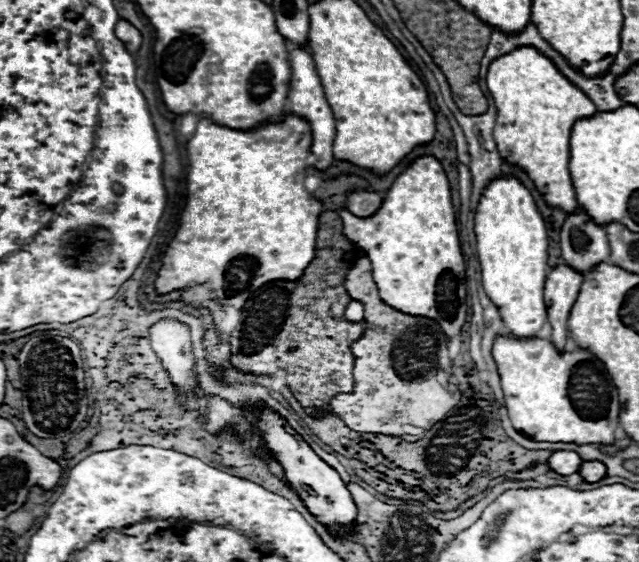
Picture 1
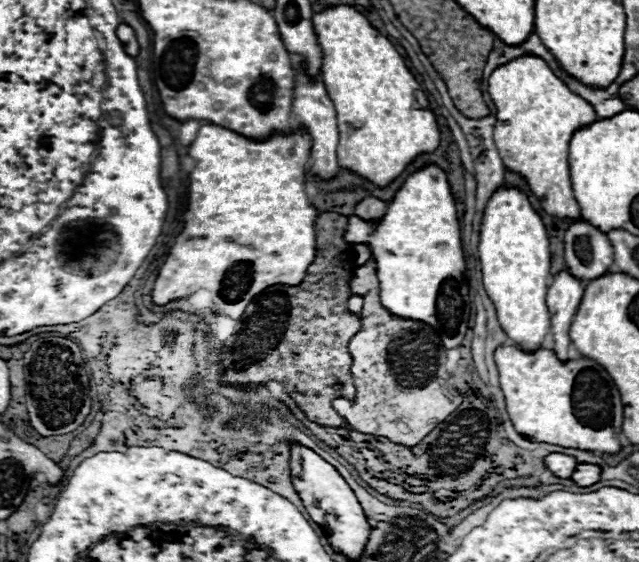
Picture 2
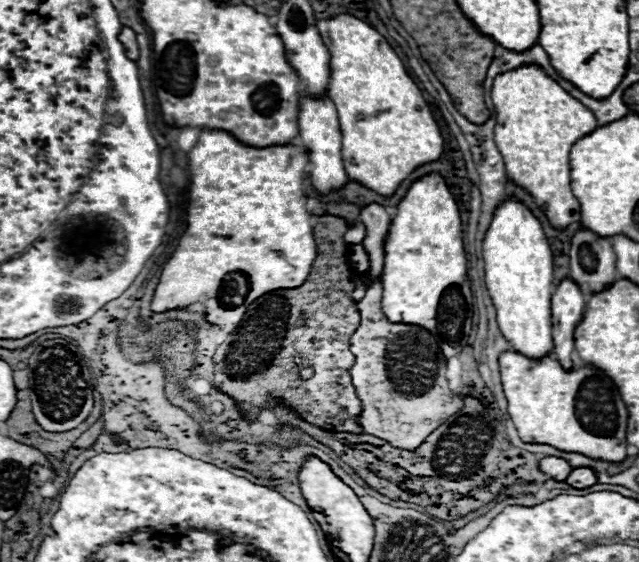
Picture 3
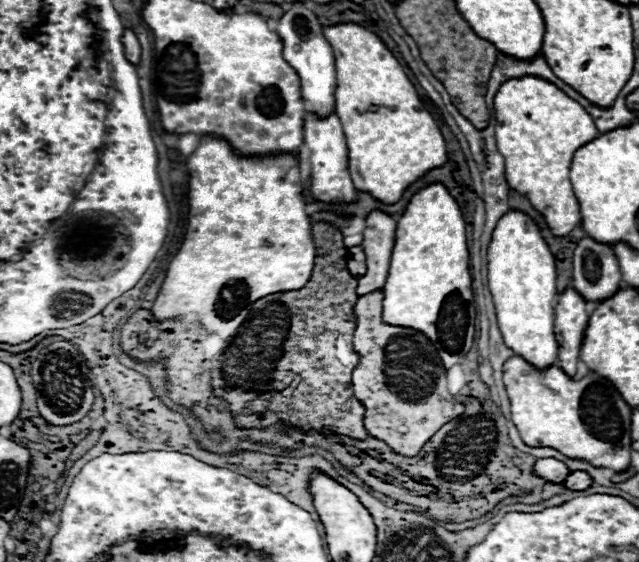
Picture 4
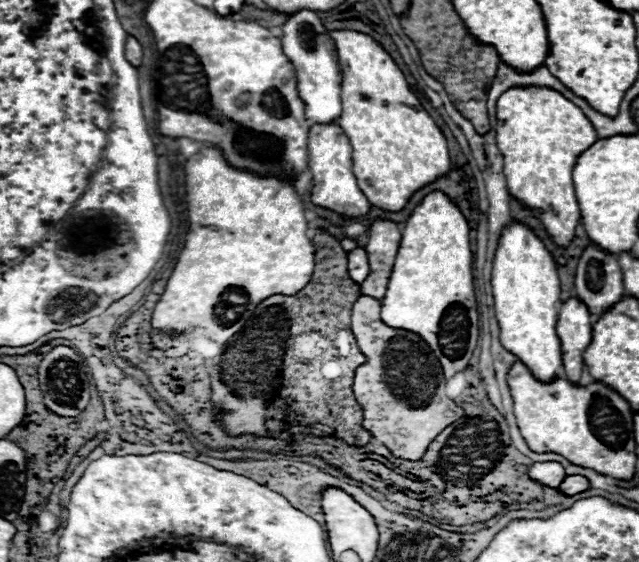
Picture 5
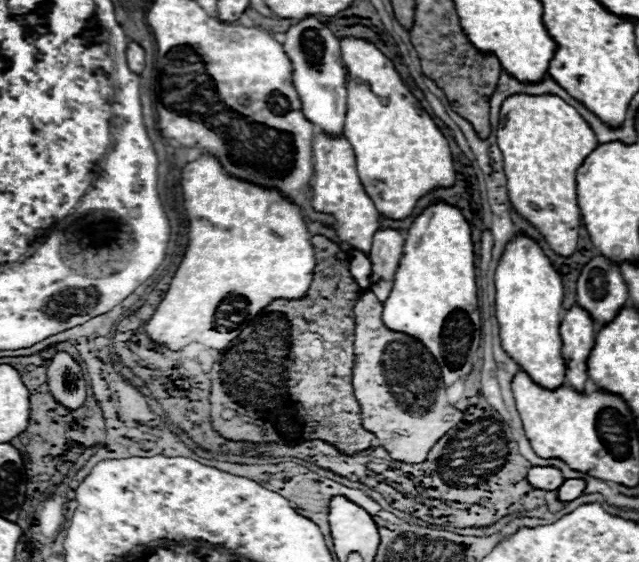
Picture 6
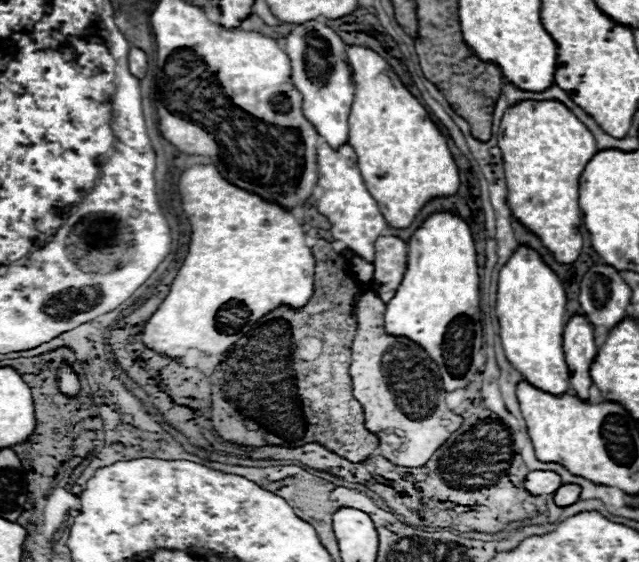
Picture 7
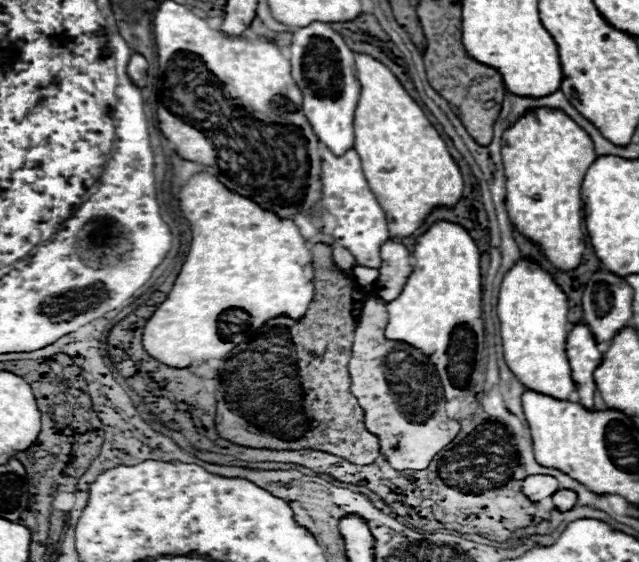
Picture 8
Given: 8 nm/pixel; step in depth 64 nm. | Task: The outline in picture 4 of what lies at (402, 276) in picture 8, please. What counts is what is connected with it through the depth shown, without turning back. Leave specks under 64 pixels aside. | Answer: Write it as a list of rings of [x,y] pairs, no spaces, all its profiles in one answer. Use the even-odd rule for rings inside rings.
[[[372,210],[366,216],[362,248],[366,252],[368,272],[362,278],[358,278],[356,294],[364,296],[384,286],[390,266],[390,254],[394,246],[394,230],[396,230],[396,220],[392,216],[380,210]]]

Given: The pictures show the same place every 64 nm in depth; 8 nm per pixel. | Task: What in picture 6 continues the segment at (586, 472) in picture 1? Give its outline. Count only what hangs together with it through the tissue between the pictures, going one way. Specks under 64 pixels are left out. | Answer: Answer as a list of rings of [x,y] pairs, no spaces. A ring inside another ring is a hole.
[[[580,478],[564,480],[564,484],[558,488],[558,498],[560,500],[574,500],[584,492],[584,488],[586,488],[586,482]]]

